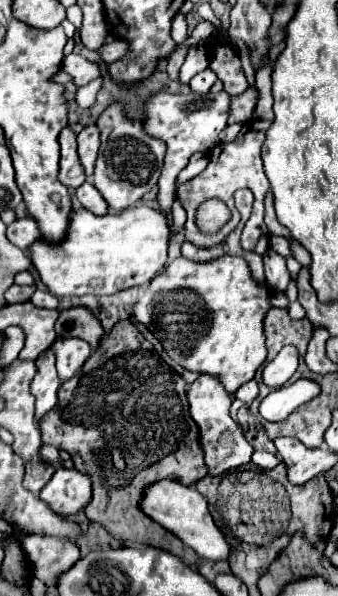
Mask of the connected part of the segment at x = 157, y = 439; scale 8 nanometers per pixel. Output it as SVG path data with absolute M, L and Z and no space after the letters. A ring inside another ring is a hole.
M119 321L113 331L101 341L93 351L89 361L81 367L81 373L71 377L59 387L59 405L41 419L41 439L45 445L55 445L65 449L75 469L87 473L93 481L93 499L85 509L89 521L101 523L111 535L135 545L149 545L167 551L189 567L195 565L199 555L195 555L187 545L183 545L175 535L163 529L159 523L149 519L139 511L139 501L143 489L153 481L171 477L177 481L199 481L207 475L203 461L203 451L199 447L199 429L189 415L189 403L185 397L187 383L183 377L171 369L153 349L153 345L141 335L141 331L131 321Z

